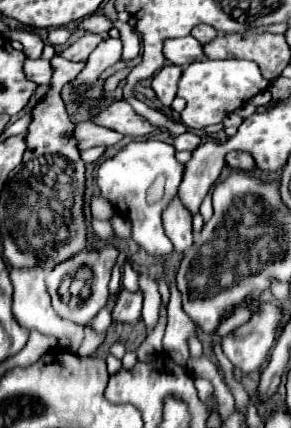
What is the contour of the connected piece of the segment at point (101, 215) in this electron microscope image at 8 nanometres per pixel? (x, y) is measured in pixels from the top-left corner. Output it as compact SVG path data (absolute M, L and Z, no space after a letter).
M93 195L89 207L91 207L91 215L93 215L95 219L103 219L103 221L107 221L109 215L113 215L113 207L111 207L111 203L105 201L101 195Z

